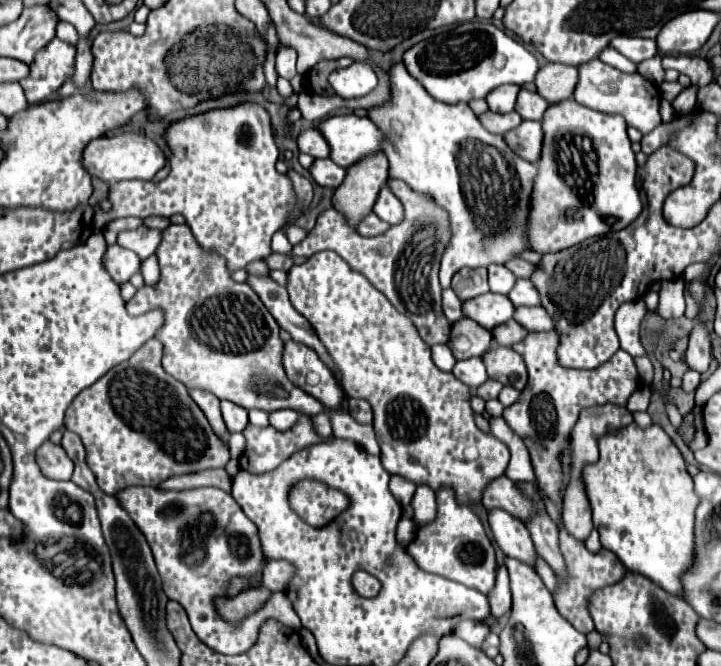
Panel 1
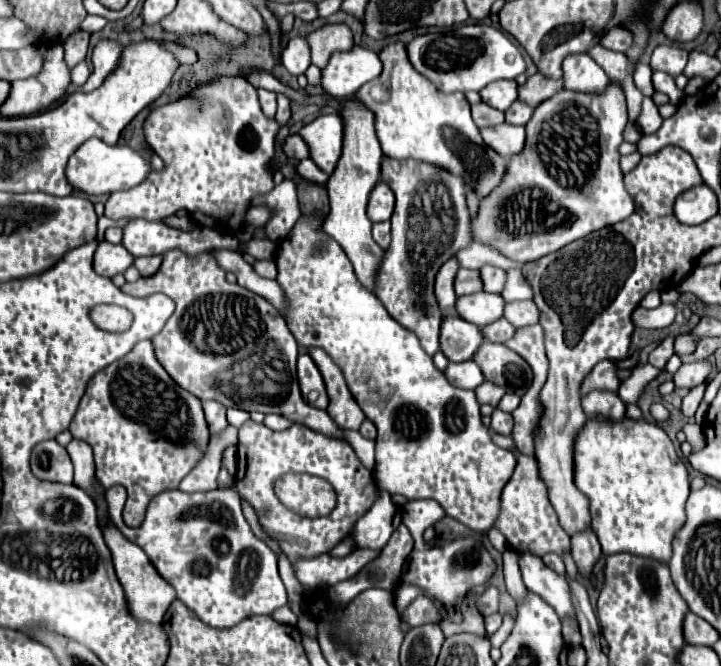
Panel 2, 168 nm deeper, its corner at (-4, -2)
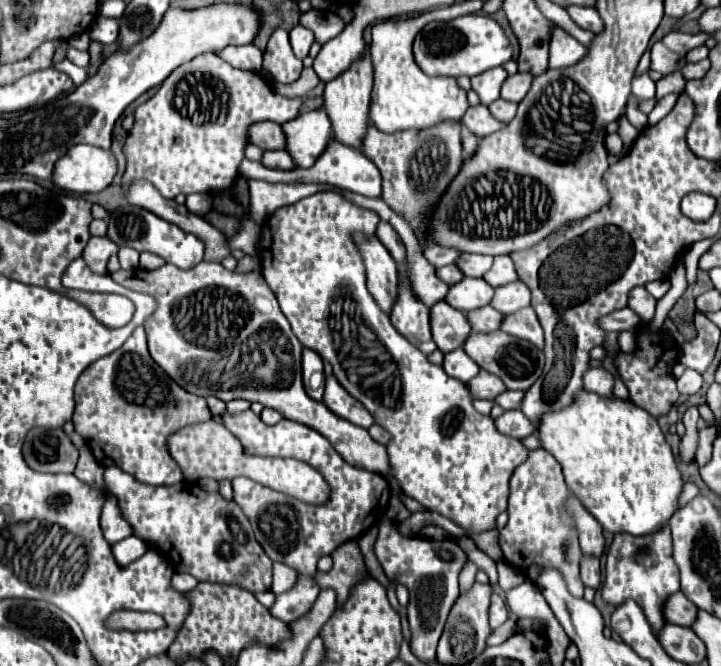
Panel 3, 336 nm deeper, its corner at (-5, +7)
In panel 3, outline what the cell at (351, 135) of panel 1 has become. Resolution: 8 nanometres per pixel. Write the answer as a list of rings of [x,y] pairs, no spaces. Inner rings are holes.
[[[323,110],[299,114],[295,120],[285,122],[285,150],[293,156],[297,168],[309,168],[325,150],[331,138],[331,120]]]

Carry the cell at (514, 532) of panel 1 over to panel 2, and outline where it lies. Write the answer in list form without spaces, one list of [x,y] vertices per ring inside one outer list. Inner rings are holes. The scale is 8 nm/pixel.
[[[518,553],[518,565],[522,571],[524,585],[536,595],[540,595],[550,607],[554,607],[560,619],[566,615],[576,617],[572,603],[570,603],[568,583],[564,577],[548,569],[544,561],[540,557],[534,557],[532,553]]]

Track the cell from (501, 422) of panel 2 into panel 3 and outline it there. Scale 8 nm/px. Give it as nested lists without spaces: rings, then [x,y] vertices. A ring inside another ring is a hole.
[[[519,410],[505,412],[503,416],[499,416],[495,420],[495,426],[497,426],[497,430],[501,434],[517,438],[517,440],[523,440],[523,438],[527,438],[527,436],[531,436],[535,432],[531,420],[525,414],[521,414]]]

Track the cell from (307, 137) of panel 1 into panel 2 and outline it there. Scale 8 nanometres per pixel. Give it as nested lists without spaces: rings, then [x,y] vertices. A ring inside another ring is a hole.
[[[290,135],[284,143],[284,151],[294,161],[302,161],[302,159],[310,157],[310,149],[308,149],[308,145],[304,143],[304,139],[300,135]]]

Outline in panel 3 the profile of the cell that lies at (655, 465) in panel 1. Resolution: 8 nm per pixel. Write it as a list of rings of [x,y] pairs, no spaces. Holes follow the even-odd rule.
[[[581,390],[577,392],[573,406],[541,416],[537,434],[541,446],[563,466],[567,488],[573,492],[573,496],[577,496],[577,500],[585,504],[585,508],[601,522],[605,530],[613,534],[627,532],[633,536],[645,536],[659,530],[669,520],[669,516],[673,516],[683,480],[677,470],[671,446],[665,442],[657,420],[643,408],[617,396],[597,396],[595,392]]]

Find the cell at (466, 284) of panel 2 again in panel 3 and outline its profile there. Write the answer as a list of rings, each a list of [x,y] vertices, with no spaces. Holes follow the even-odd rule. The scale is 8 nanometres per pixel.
[[[449,264],[449,266],[443,266],[443,268],[437,268],[435,272],[437,272],[437,278],[445,280],[445,284],[455,284],[455,282],[459,282],[459,280],[463,278],[461,270],[459,270],[455,264]]]

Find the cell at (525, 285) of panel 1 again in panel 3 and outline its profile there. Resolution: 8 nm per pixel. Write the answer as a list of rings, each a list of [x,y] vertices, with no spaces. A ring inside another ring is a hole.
[[[495,256],[493,268],[489,268],[489,272],[485,272],[483,280],[489,282],[493,288],[509,284],[509,282],[515,282],[517,280],[517,272],[515,272],[515,266],[513,266],[511,258],[509,256]]]

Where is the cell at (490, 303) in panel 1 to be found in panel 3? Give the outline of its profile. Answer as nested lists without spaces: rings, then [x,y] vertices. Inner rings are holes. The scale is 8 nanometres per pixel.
[[[465,278],[449,288],[449,296],[445,302],[461,312],[469,312],[473,308],[487,306],[493,298],[493,288],[483,278]]]

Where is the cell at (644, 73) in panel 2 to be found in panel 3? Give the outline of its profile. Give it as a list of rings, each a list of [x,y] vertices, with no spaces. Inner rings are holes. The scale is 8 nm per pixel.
[[[641,74],[633,78],[633,88],[631,94],[641,102],[641,100],[649,100],[655,98],[655,82],[649,78],[649,74]]]

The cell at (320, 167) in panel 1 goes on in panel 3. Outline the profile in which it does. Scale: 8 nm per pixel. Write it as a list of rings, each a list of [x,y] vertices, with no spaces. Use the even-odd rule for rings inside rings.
[[[273,150],[273,152],[263,152],[261,164],[267,168],[281,168],[281,170],[289,170],[295,168],[291,156],[285,150]]]

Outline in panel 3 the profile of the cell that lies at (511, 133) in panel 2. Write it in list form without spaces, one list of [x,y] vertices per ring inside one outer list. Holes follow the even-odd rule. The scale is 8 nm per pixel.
[[[479,104],[479,108],[469,106],[465,116],[461,118],[461,124],[465,128],[469,128],[469,132],[473,132],[479,138],[485,138],[485,136],[489,136],[489,134],[493,134],[505,126],[503,122],[497,122],[491,116],[491,112],[487,110],[487,106],[483,106],[483,104]]]

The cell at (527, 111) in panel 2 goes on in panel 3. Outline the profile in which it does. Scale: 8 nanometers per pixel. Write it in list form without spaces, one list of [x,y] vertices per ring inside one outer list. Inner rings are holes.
[[[499,98],[493,104],[489,104],[489,112],[493,112],[493,118],[497,118],[501,122],[511,122],[517,112],[517,104],[511,104],[511,102]]]

